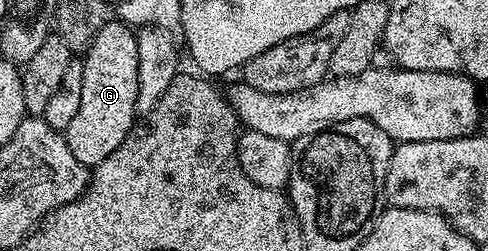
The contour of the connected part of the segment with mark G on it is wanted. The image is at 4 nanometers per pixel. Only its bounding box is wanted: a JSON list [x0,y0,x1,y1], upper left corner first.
[62,22,138,170]

